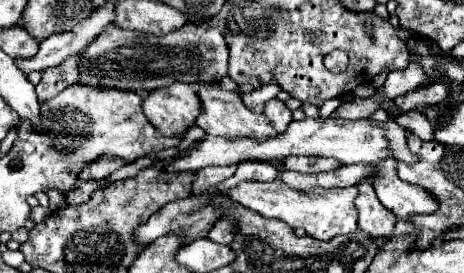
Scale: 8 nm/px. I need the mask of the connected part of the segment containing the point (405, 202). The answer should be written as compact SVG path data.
M383 160L377 168L379 176L373 180L375 194L397 220L409 220L415 214L433 214L439 208L435 196L431 196L425 188L399 180L395 160Z

